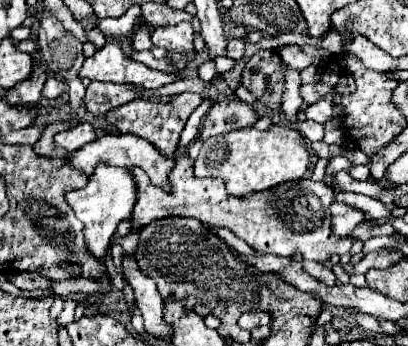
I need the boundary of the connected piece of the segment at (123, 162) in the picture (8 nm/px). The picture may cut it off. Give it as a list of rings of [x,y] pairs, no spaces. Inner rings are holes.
[[[107,133],[103,137],[97,137],[95,141],[87,143],[85,147],[81,147],[79,151],[73,151],[67,155],[67,163],[69,167],[85,173],[87,177],[93,173],[93,169],[99,165],[99,163],[105,163],[105,165],[117,165],[117,167],[129,167],[129,165],[135,165],[135,167],[141,167],[149,179],[153,183],[163,183],[163,187],[167,187],[167,175],[169,171],[173,169],[175,161],[173,159],[165,159],[149,141],[141,139],[141,137],[135,137],[135,135],[113,135],[113,133]]]

